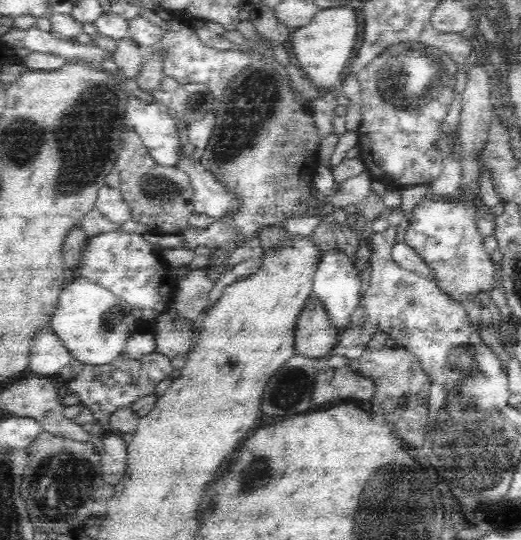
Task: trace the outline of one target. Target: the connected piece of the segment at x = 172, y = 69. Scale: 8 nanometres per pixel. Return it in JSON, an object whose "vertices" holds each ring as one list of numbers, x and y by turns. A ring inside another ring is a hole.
{"vertices":[[188,27,179,31,167,31,164,33,164,39,161,40,161,45,167,49,167,56,163,61,162,73,164,76,170,76,176,79,178,83,198,83,207,85,210,91,214,93,214,97,222,97,224,89,230,79,234,79,236,73,240,73,246,63,250,62,250,52,241,52,240,50,219,50,204,46,197,37,195,31]]}

